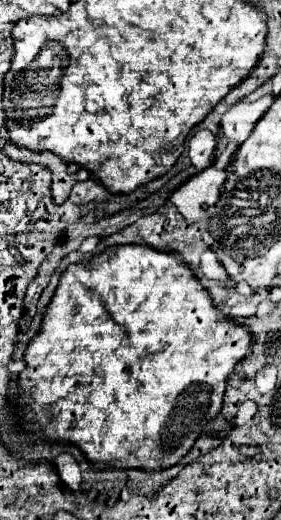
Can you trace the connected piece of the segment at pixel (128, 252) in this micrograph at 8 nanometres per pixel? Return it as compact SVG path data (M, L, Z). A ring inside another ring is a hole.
M127 244L117 248L107 248L95 258L91 258L87 264L81 264L81 272L63 272L59 286L51 298L51 304L47 306L43 326L39 334L29 342L25 350L25 362L27 370L19 374L19 408L31 406L37 414L33 422L37 424L35 430L39 430L47 440L55 442L71 442L77 444L85 456L95 462L99 468L105 468L107 464L117 464L121 468L143 468L143 470L161 470L167 466L173 466L185 456L195 440L201 436L205 426L219 414L223 406L223 394L225 394L225 382L227 376L233 372L233 366L251 350L253 334L247 326L235 322L231 316L223 314L219 306L213 302L209 290L201 286L197 276L181 264L181 256L177 252L157 252L157 248L145 248L145 244Z

